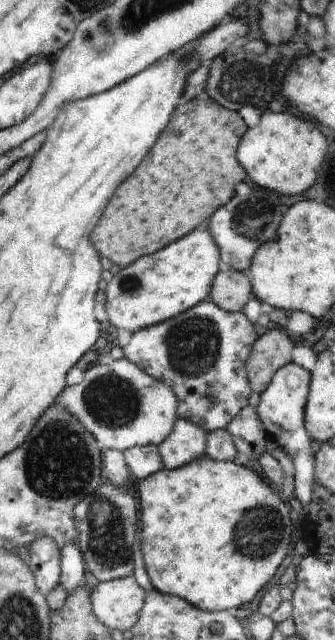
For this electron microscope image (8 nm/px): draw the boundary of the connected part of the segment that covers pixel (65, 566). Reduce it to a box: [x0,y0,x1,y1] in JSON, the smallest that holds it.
[60,542,89,595]

